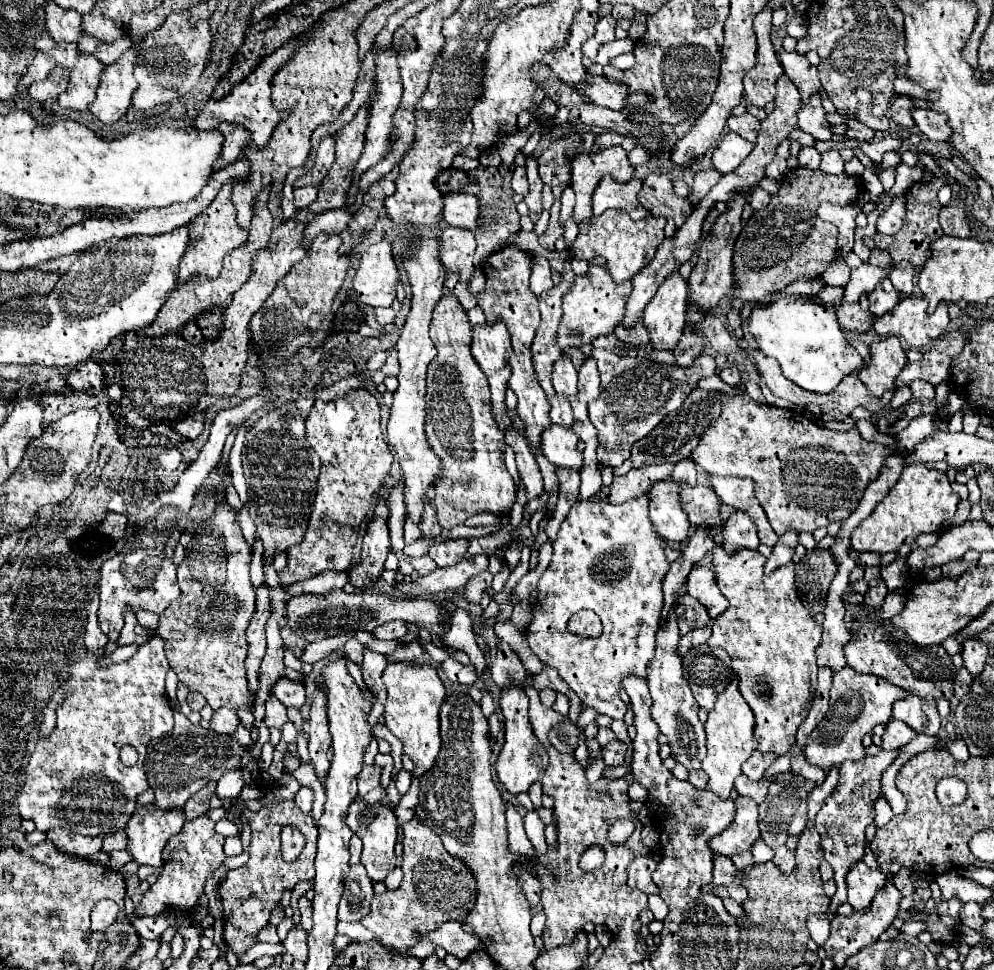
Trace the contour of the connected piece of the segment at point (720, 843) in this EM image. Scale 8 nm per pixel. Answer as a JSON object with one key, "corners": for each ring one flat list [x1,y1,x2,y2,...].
{"corners":[[748,797,736,799,736,817,732,825,710,841,710,849,724,857,734,857,738,853,750,851,754,841,760,837,758,829,758,803]]}

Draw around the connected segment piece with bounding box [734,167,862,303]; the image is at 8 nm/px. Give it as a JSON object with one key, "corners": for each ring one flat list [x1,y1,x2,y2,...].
{"corners":[[792,169,780,181,780,191,772,195,770,205,756,211,752,219,744,223,734,243,734,275,736,281,740,281,738,297,746,303,754,303,782,291,796,279,820,277,836,259,838,229,818,217,818,205,822,201,852,205,860,197,860,185,860,179,848,173,828,175,820,169]]}

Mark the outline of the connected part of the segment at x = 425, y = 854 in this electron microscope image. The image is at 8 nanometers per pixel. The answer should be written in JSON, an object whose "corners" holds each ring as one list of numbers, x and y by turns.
{"corners":[[416,817,408,821,402,831,402,863,406,863,404,881,394,891,374,895,370,913,360,923,382,939,384,945,406,953,420,941,420,937,426,937,444,921,466,917,476,903,476,883,472,883,472,873,468,873,468,869,464,869,460,861,452,859,452,855,444,849,440,837,432,829,418,823]]}

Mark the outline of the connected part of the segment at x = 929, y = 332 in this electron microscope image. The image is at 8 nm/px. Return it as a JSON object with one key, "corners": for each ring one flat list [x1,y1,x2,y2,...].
{"corners":[[904,297,892,311,878,317,874,329,878,335,900,337,908,347,922,349,932,339,940,337,948,327,948,305,940,303,934,313,928,313,924,297]]}

